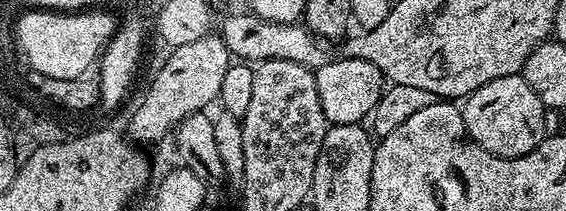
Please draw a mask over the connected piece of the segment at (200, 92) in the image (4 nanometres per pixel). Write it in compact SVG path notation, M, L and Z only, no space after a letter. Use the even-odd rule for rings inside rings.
M206 36L191 44L179 44L168 53L169 59L154 76L145 99L138 104L129 122L127 134L134 143L157 142L168 134L170 137L184 118L208 111L208 106L218 101L223 76L227 76L227 68L231 65L227 44L219 36Z

